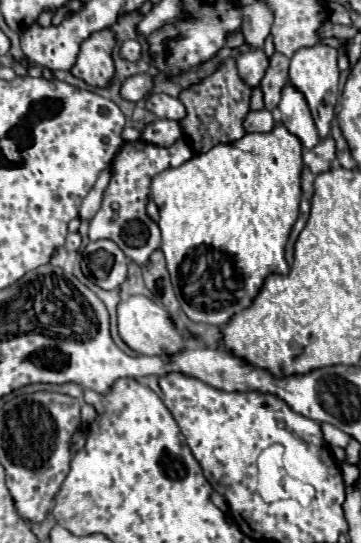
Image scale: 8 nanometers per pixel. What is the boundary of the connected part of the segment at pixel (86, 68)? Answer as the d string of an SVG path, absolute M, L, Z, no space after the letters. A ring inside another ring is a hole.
M108 29L94 33L92 39L82 43L80 55L76 65L72 67L72 73L84 79L88 85L106 87L114 75L114 63L110 55L114 43L116 43L114 35Z

